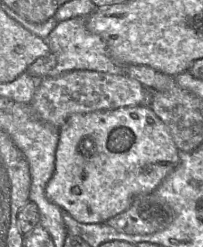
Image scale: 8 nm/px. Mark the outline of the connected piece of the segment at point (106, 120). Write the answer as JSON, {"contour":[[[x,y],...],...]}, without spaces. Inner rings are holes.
{"contour":[[[149,107],[74,114],[59,129],[55,169],[45,195],[80,223],[105,223],[128,209],[136,196],[152,193],[178,164],[179,149]]]}

